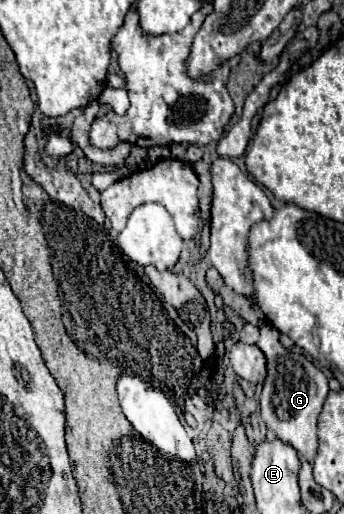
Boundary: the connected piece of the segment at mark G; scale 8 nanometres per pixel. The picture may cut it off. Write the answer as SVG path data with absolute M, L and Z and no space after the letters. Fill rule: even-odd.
M260 324L260 340L256 346L266 354L268 376L260 394L260 414L266 426L286 444L294 446L302 460L314 462L318 454L318 416L328 398L328 378L304 354L286 350L278 340L278 330Z

